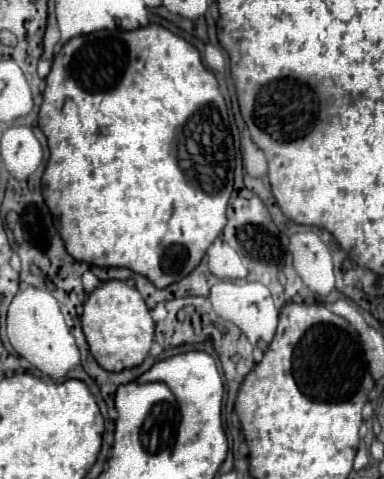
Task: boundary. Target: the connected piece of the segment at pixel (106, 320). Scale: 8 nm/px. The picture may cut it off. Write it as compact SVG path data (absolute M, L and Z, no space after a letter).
M109 279L89 293L87 301L83 303L81 327L91 355L105 371L123 371L139 365L149 353L155 331L155 323L139 291L133 285L129 287L125 281L117 279Z

